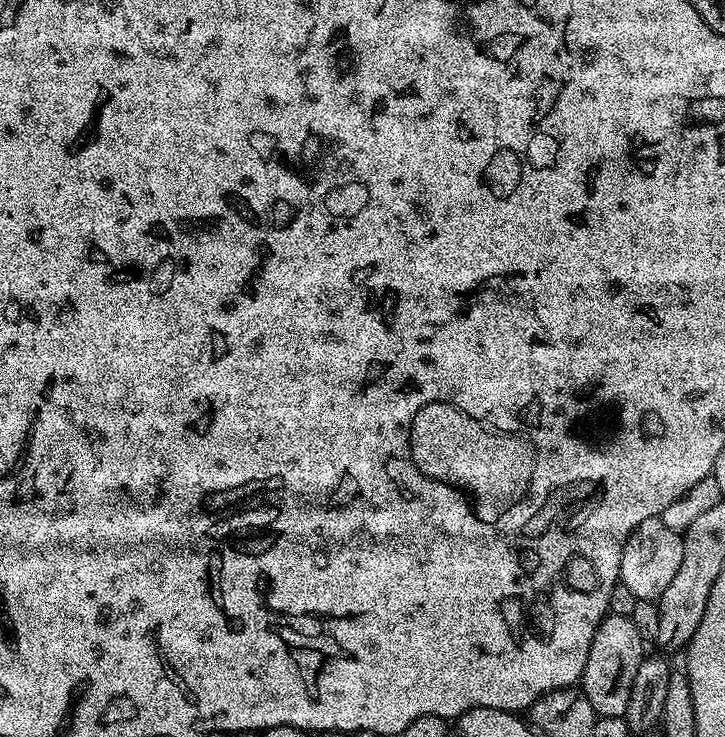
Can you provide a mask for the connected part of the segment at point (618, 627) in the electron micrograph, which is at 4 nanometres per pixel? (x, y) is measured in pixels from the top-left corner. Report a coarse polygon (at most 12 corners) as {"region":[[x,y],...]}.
{"region":[[607,615],[579,687],[597,717],[624,716],[646,641]]}

